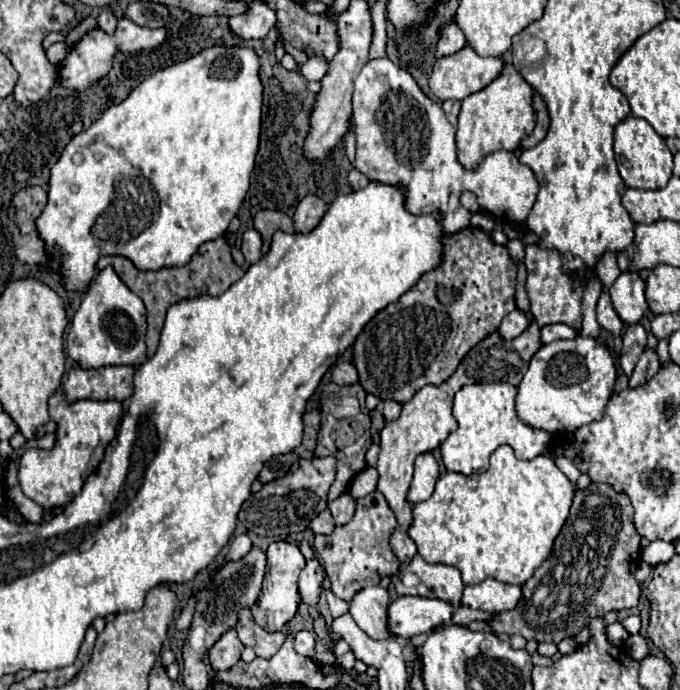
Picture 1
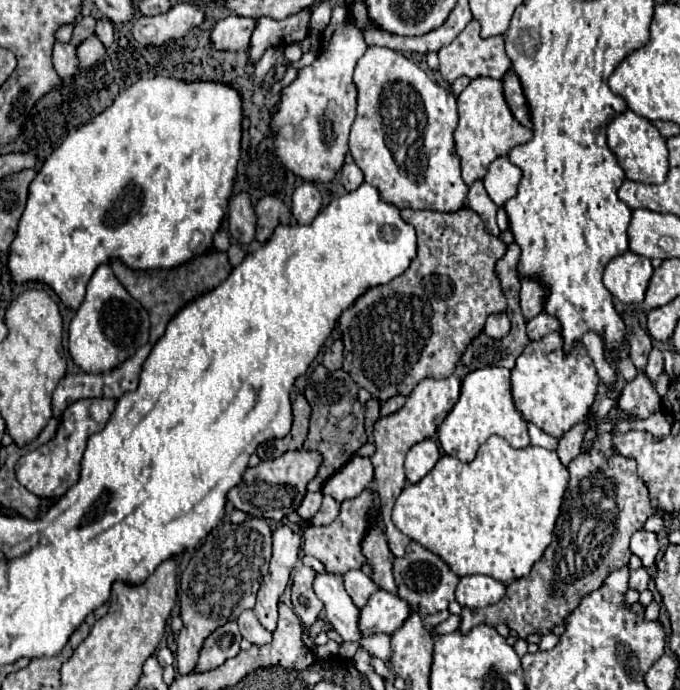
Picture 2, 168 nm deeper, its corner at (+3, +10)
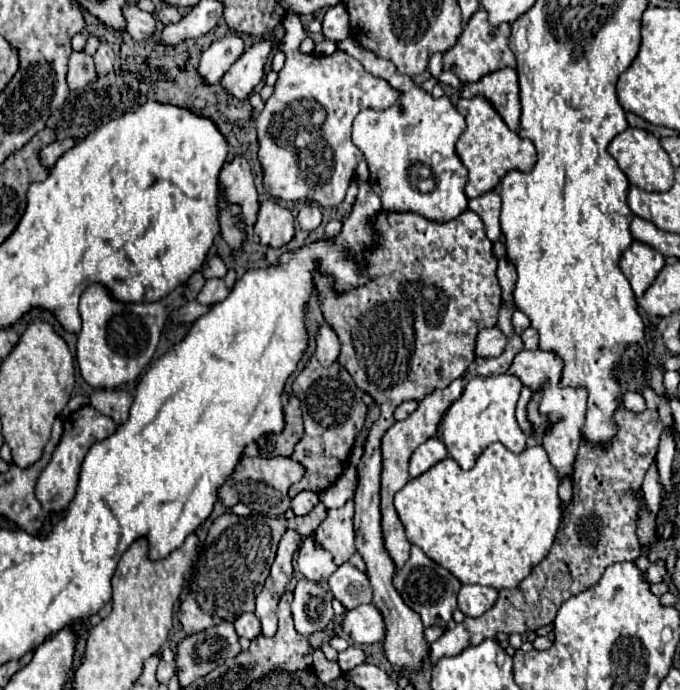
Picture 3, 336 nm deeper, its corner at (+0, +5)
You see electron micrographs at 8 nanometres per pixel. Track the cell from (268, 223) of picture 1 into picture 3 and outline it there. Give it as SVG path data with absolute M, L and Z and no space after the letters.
M275 201L261 203L255 233L259 235L261 245L283 247L293 239L293 215L289 209L281 207Z

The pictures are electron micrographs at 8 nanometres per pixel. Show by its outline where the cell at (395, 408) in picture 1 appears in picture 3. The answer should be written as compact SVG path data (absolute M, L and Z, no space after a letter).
M403 401L397 409L395 409L395 419L401 421L401 419L407 419L415 409L417 409L417 401Z

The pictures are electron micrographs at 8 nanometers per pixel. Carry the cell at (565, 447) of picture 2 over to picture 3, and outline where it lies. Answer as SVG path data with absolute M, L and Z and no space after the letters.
M565 475L559 483L559 497L563 501L563 507L569 503L571 499L571 493L573 493L573 485L571 485L571 475Z

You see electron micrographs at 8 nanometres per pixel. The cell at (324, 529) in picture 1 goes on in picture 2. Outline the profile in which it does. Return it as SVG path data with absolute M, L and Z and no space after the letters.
M306 492L296 512L300 514L300 518L312 518L320 510L320 504L322 504L322 492Z

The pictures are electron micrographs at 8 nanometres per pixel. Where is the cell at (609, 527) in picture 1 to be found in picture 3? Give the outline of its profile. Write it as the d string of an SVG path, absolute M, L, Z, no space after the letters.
M623 407L615 411L613 421L617 423L617 435L609 441L609 447L589 443L589 439L583 439L579 445L573 469L573 499L563 511L563 521L549 555L521 581L519 587L501 589L497 603L485 615L477 619L465 617L455 629L445 631L431 643L431 663L441 657L459 655L465 647L495 637L499 631L521 635L525 631L537 631L541 625L551 625L559 607L569 597L593 587L609 565L635 561L641 555L637 537L641 509L639 493L643 477L655 461L663 423L653 409L633 413Z

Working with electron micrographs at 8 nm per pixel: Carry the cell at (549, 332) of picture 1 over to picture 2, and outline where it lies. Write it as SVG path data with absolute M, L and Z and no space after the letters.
M538 314L536 318L532 318L528 324L526 324L526 332L528 332L528 338L530 340L540 340L544 338L546 334L550 332L556 332L560 330L560 322L554 318L554 316L548 316L548 314Z

